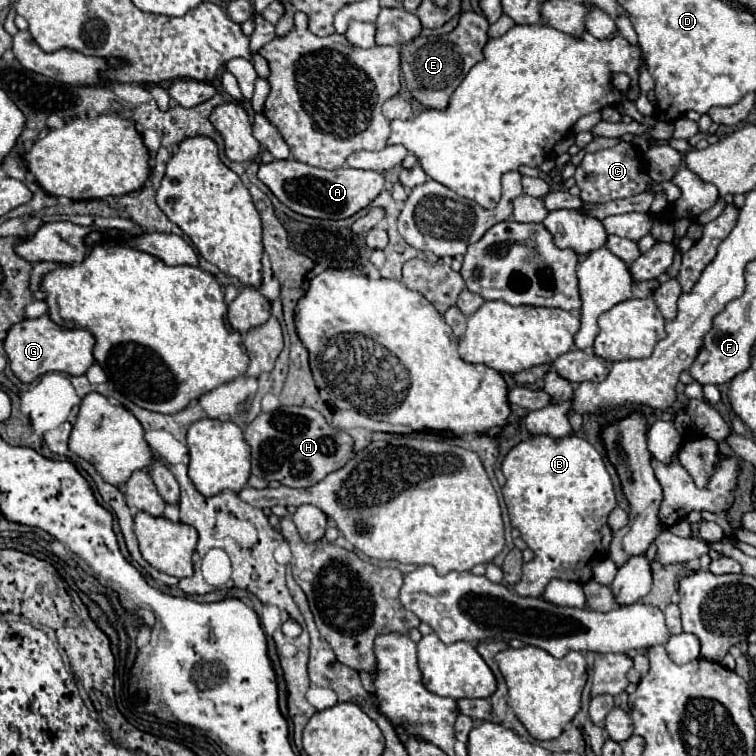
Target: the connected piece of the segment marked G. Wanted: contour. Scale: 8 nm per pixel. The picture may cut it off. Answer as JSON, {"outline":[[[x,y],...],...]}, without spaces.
{"outline":[[[43,314],[41,318],[35,318],[35,320],[21,320],[19,324],[11,326],[7,330],[3,348],[7,352],[13,374],[25,384],[31,384],[33,380],[37,380],[39,376],[47,374],[47,372],[81,376],[95,362],[93,334],[89,334],[87,330],[65,330],[65,328],[57,326],[47,314]]]}

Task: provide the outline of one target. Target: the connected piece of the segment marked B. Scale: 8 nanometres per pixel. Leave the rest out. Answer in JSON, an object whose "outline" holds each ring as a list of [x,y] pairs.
{"outline":[[[537,436],[511,448],[501,470],[507,478],[503,498],[511,524],[535,552],[535,558],[523,564],[523,576],[515,592],[537,598],[553,578],[579,584],[589,582],[593,566],[607,558],[611,542],[607,516],[617,506],[603,456],[579,436],[561,440]]]}

